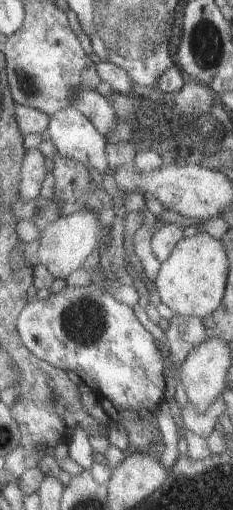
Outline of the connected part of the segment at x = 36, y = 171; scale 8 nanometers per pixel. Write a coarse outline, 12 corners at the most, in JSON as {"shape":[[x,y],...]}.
{"shape":[[38,148],[24,152],[19,167],[18,199],[38,197],[44,159]]}

